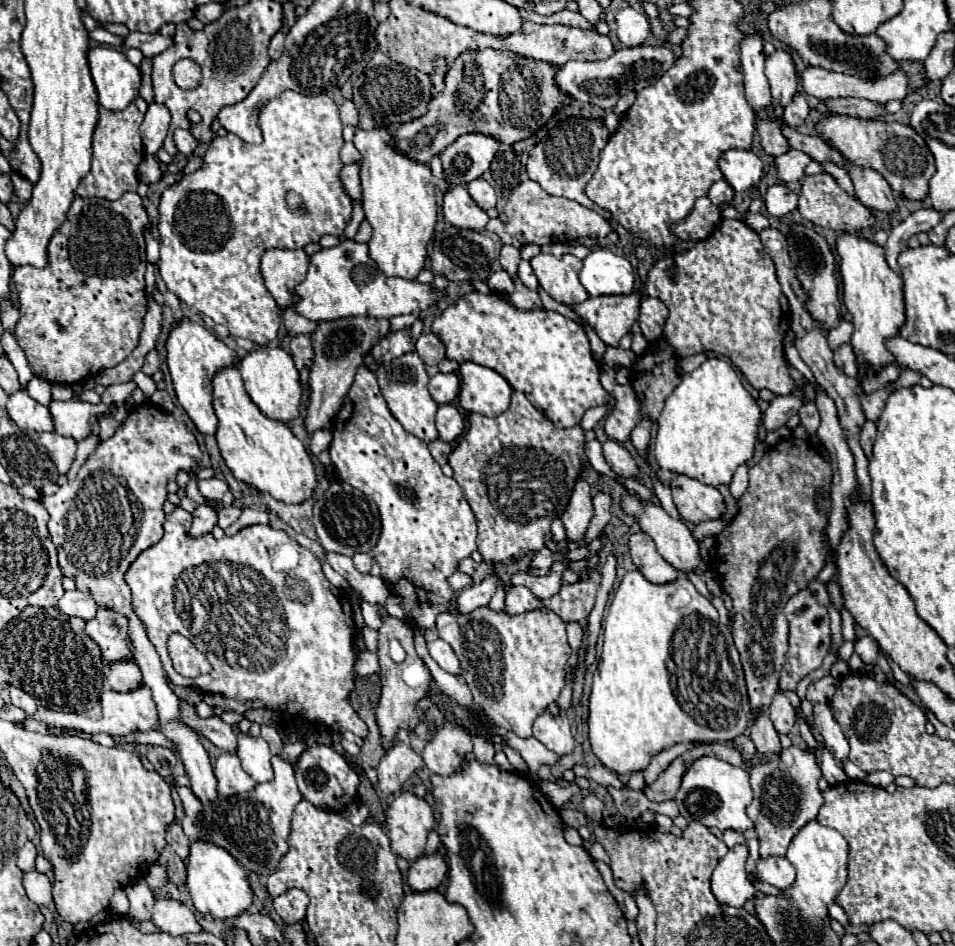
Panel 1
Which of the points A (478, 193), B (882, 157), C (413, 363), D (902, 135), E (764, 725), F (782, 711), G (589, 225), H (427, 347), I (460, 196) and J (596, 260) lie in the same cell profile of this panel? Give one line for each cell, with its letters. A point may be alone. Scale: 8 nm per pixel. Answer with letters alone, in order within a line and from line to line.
A
B D
C
E
F
G
H
I
J

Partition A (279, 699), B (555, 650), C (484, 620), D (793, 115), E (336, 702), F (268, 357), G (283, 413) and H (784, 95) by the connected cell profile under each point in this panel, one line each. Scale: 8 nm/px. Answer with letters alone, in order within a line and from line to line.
A E
B C
D
F G
H

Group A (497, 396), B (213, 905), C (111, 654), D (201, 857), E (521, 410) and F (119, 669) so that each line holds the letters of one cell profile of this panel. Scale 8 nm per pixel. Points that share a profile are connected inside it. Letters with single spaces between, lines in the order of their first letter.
A
B D
C
E
F

